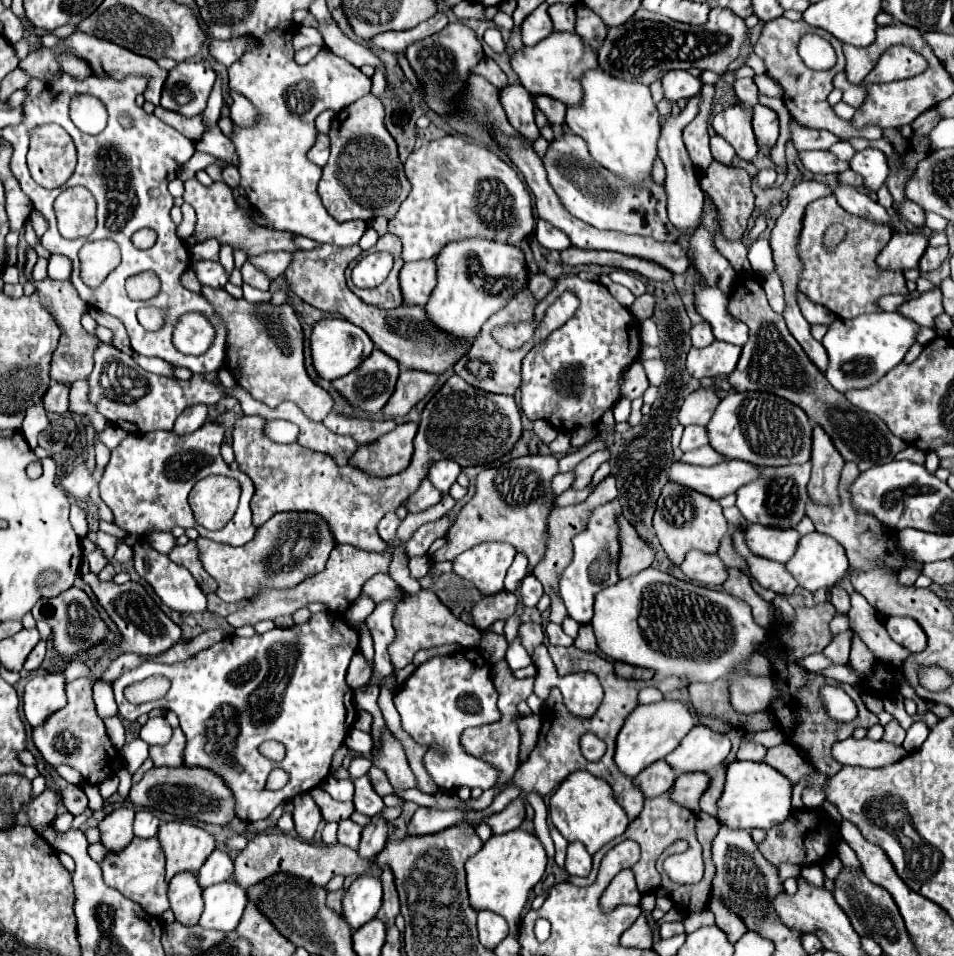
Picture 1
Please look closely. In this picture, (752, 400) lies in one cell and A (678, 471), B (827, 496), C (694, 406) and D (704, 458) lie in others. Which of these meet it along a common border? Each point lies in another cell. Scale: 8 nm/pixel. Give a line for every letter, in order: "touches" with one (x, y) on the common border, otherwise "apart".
A: touches (744, 460)
B: touches (812, 441)
C: touches (712, 413)
D: touches (717, 451)

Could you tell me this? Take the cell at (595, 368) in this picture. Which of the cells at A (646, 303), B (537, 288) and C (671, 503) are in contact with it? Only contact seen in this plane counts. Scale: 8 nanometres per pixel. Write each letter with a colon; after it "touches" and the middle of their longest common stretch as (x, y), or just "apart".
A: touches (633, 315)
B: touches (550, 291)
C: apart

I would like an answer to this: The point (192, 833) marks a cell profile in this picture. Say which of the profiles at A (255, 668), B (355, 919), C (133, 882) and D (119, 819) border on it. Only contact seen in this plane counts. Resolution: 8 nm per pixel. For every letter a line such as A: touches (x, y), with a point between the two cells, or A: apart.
A: apart
B: apart
C: touches (165, 858)
D: apart

